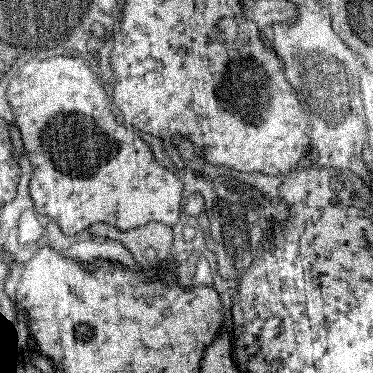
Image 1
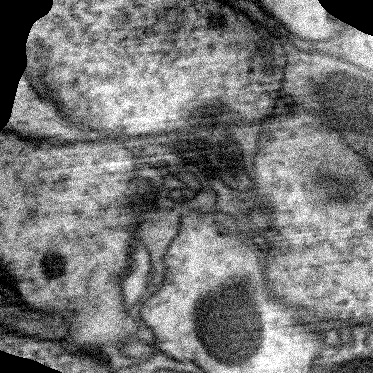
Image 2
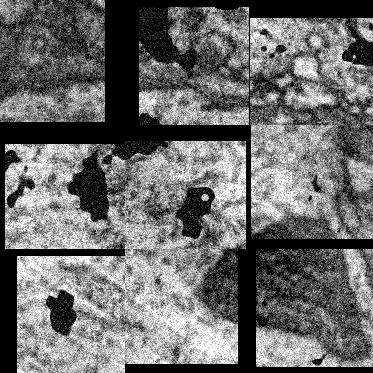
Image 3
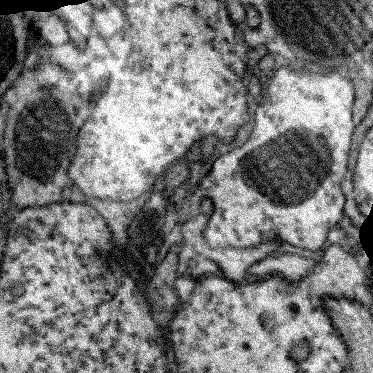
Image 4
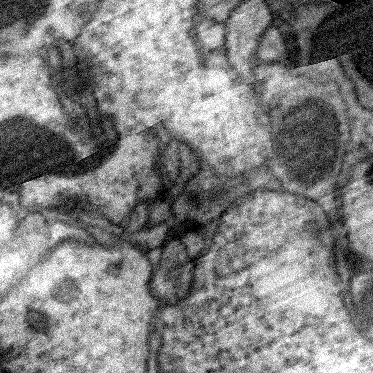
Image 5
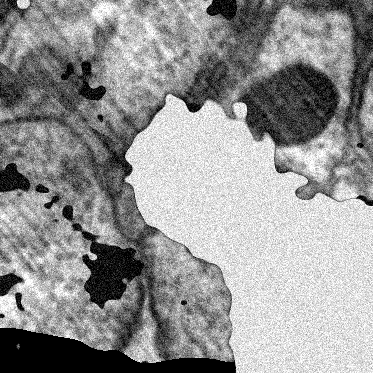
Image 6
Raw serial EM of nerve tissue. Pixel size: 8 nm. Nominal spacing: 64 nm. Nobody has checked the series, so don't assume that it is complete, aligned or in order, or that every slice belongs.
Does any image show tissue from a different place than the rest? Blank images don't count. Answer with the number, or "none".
3

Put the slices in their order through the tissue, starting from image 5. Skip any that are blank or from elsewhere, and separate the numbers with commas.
5, 6, 4, 2, 1

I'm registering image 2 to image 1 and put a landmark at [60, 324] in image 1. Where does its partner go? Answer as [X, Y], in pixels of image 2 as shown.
[52, 291]

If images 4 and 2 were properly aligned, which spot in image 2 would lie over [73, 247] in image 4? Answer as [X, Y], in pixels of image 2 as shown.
[234, 89]

